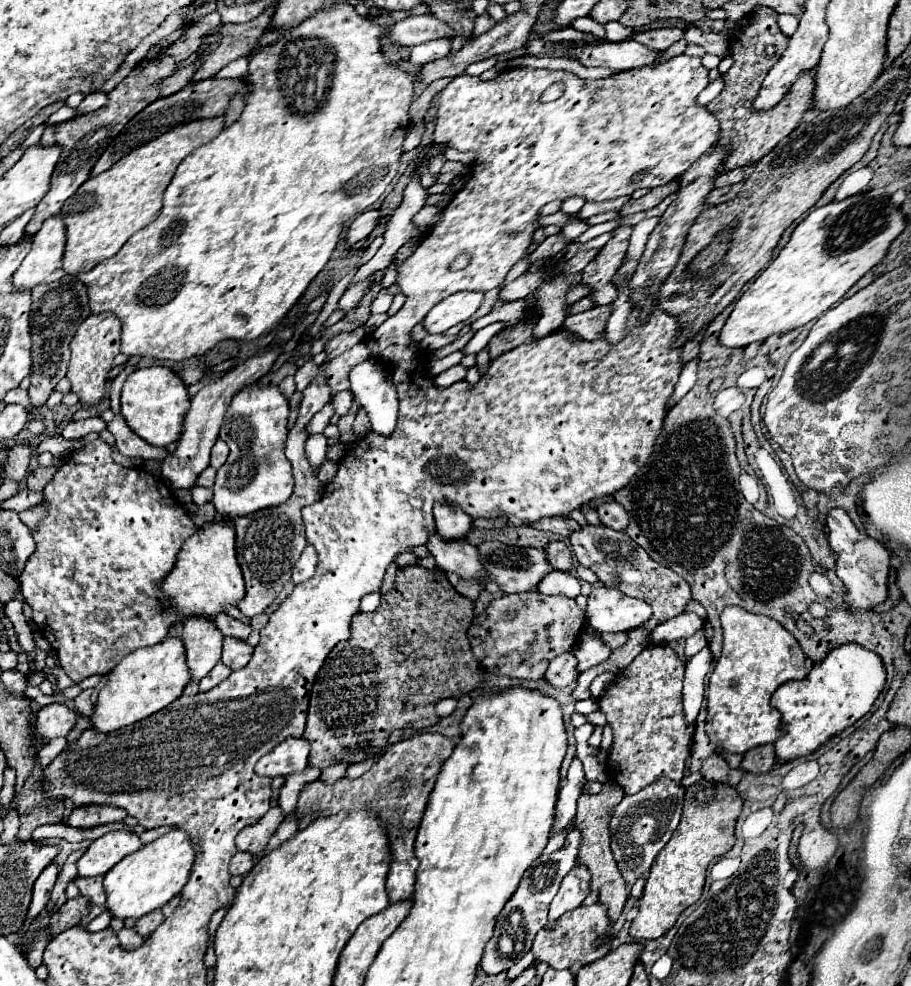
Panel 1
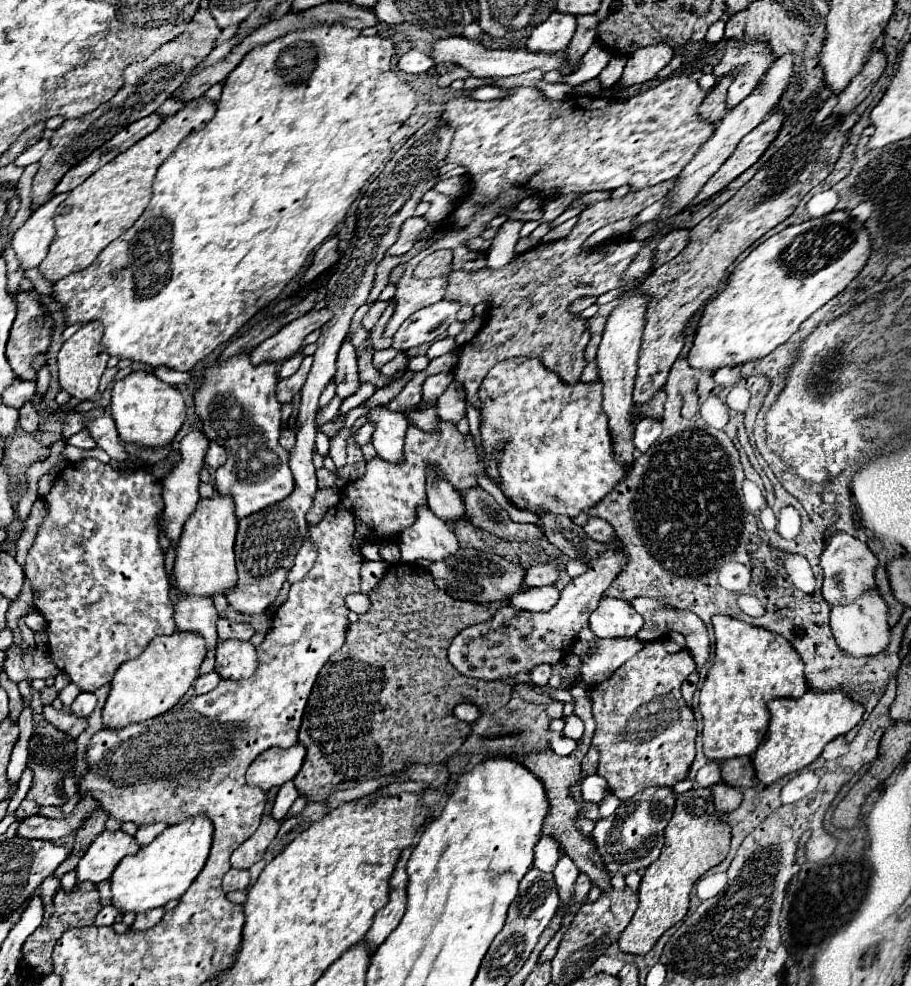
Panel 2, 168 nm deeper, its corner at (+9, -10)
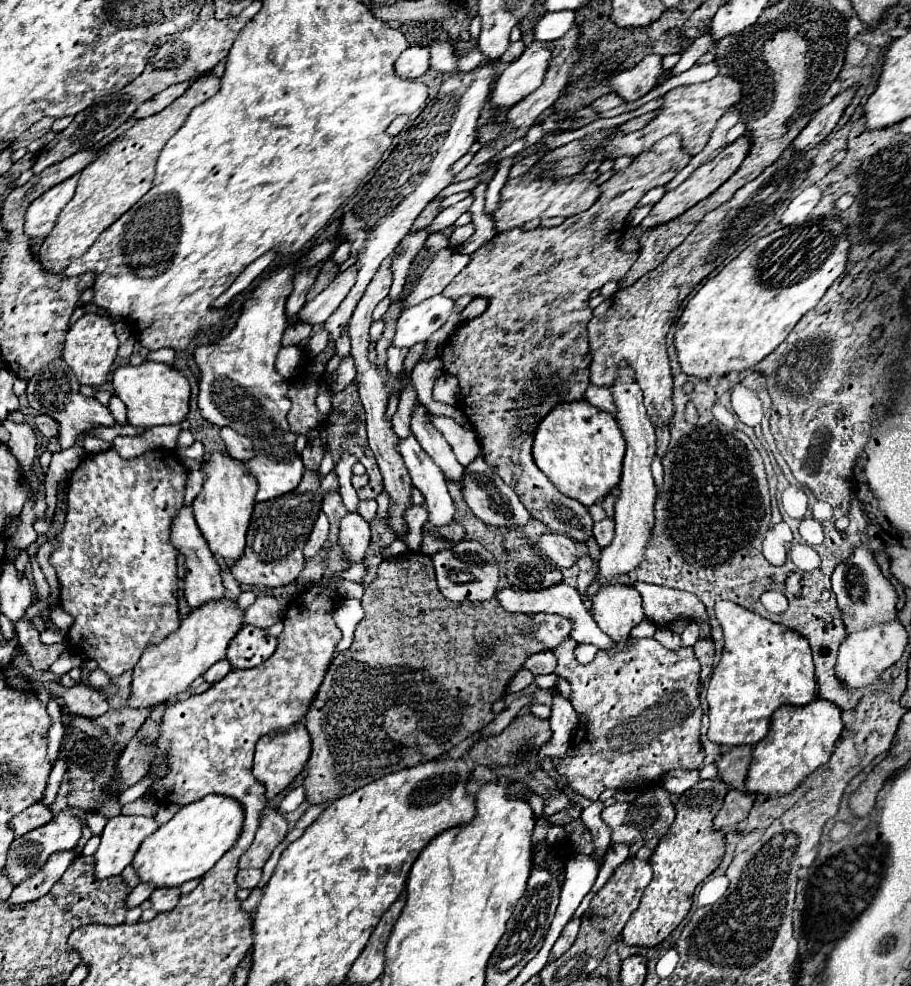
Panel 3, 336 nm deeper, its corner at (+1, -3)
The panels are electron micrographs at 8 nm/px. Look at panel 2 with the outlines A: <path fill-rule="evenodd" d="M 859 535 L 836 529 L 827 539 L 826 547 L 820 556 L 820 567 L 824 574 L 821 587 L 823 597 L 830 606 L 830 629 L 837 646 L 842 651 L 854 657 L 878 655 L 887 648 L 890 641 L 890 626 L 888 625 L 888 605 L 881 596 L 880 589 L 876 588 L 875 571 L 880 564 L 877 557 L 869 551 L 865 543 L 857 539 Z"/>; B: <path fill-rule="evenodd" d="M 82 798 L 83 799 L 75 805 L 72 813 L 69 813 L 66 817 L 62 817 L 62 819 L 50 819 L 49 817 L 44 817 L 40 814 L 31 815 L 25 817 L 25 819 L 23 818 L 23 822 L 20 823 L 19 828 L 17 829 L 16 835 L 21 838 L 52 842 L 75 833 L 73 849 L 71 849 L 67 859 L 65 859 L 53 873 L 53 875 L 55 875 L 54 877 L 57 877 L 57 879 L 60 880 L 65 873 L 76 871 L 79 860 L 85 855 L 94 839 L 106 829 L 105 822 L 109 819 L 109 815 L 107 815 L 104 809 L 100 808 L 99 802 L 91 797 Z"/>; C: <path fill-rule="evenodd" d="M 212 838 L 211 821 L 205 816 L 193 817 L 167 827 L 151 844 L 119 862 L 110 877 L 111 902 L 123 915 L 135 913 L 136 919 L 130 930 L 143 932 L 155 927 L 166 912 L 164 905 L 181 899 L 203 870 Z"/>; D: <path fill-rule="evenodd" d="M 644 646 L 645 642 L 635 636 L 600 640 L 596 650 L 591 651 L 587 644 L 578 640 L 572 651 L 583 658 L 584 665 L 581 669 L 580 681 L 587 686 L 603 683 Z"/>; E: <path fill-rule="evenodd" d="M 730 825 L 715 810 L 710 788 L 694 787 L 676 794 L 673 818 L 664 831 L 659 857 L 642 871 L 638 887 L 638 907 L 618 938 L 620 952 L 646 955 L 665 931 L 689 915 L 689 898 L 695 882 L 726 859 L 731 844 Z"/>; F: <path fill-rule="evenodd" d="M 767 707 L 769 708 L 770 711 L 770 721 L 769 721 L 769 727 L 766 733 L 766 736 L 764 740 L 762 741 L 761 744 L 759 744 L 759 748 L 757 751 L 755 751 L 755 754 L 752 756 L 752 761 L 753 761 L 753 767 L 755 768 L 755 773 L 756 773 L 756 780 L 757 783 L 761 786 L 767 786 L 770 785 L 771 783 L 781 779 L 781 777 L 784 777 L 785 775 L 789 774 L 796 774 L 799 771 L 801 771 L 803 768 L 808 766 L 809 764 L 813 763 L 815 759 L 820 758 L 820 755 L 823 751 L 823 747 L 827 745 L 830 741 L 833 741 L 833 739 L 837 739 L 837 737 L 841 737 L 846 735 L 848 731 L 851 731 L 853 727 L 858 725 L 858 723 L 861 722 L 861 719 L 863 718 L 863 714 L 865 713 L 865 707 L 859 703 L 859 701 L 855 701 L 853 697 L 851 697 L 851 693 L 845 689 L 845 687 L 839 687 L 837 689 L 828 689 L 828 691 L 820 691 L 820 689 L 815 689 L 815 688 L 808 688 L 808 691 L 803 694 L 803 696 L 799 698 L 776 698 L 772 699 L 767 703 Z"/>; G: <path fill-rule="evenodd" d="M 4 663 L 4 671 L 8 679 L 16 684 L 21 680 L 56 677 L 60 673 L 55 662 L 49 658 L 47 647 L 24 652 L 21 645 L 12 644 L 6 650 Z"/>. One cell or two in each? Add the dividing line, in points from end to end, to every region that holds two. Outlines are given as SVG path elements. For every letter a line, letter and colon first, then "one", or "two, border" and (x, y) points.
A: two, border (875, 587), (872, 586), (864, 589), (851, 601), (830, 606)
B: two, border (99, 808), (82, 823), (75, 834)
C: two, border (162, 908), (156, 907), (135, 915)
D: one
E: one
F: one
G: one

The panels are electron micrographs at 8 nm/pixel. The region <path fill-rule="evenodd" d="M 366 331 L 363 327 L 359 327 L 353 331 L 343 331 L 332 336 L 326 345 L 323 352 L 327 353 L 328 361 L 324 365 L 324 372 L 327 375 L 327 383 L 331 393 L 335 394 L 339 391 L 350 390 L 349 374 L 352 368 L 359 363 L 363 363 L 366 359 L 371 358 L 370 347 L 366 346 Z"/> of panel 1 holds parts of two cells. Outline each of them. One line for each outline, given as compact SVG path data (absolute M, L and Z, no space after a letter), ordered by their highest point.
M359 327L353 331L343 331L337 335L332 336L326 345L324 345L323 352L327 353L327 358L331 359L338 357L344 351L351 349L357 343L366 339L366 331L363 327Z
M363 340L338 357L328 359L324 365L324 372L327 375L327 383L331 393L335 394L339 391L345 391L345 389L350 390L350 371L368 358L371 358L371 350Z

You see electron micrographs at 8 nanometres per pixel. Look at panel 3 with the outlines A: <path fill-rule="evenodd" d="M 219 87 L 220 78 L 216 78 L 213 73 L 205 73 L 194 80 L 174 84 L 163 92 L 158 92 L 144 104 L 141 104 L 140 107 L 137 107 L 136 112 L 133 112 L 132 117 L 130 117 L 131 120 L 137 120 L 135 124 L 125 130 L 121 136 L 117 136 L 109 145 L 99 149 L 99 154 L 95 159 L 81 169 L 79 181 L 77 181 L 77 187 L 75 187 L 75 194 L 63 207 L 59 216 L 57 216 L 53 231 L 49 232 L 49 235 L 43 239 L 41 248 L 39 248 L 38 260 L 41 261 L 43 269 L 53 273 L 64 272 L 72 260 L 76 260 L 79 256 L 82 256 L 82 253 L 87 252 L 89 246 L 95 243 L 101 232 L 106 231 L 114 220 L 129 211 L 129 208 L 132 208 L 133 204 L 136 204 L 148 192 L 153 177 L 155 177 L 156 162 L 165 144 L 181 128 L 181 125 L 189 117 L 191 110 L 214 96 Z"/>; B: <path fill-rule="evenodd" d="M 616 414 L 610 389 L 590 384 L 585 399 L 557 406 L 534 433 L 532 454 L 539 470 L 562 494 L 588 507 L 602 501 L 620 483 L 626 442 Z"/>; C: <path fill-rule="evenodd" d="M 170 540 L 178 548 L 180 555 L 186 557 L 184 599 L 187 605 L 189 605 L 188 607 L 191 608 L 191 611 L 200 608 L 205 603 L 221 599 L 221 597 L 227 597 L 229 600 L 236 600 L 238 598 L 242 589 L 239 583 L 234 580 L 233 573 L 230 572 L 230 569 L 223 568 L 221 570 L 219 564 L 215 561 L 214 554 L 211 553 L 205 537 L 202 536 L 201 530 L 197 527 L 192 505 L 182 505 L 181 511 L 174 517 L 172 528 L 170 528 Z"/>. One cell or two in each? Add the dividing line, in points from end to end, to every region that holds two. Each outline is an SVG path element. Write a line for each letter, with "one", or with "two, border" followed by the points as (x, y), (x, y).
A: two, border (193, 80), (182, 94), (167, 106), (137, 121)
B: two, border (585, 399), (600, 409), (615, 417)
C: two, border (220, 569), (219, 573), (224, 596)

